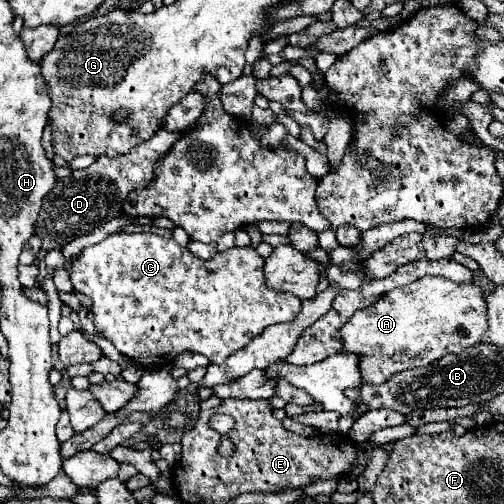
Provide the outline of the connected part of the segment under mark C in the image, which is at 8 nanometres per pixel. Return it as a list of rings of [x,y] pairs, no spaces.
[[[114,232],[114,234],[110,234],[100,244],[84,248],[80,256],[68,260],[68,264],[66,264],[66,270],[70,272],[70,280],[74,284],[74,290],[86,294],[92,300],[94,324],[96,324],[98,334],[104,336],[106,340],[110,340],[114,344],[114,348],[122,356],[134,360],[138,366],[154,366],[154,360],[158,360],[160,364],[170,364],[180,352],[186,352],[186,350],[204,354],[212,364],[222,364],[232,352],[242,350],[244,346],[248,346],[248,342],[252,338],[260,336],[260,332],[264,332],[264,328],[268,328],[272,324],[282,324],[282,322],[292,320],[292,316],[296,316],[300,312],[300,300],[296,296],[288,294],[288,292],[272,292],[272,288],[268,288],[264,284],[264,270],[262,268],[264,268],[264,260],[260,258],[260,254],[254,248],[238,248],[238,246],[234,246],[234,248],[230,248],[226,252],[218,252],[214,258],[202,260],[202,258],[196,258],[186,246],[176,244],[174,238],[162,238],[162,236],[156,236],[156,234],[128,234],[128,232]]]

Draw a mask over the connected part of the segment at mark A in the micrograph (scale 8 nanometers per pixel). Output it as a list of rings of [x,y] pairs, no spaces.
[[[420,278],[414,284],[404,286],[402,290],[392,290],[384,294],[376,304],[370,308],[364,308],[356,312],[342,328],[342,340],[344,340],[344,350],[358,354],[360,356],[360,370],[364,376],[364,384],[382,384],[386,382],[392,374],[408,370],[408,368],[418,368],[418,366],[428,366],[430,362],[442,358],[444,354],[458,354],[468,346],[480,344],[482,336],[488,328],[486,322],[486,300],[484,292],[478,284],[456,284],[446,278]]]

